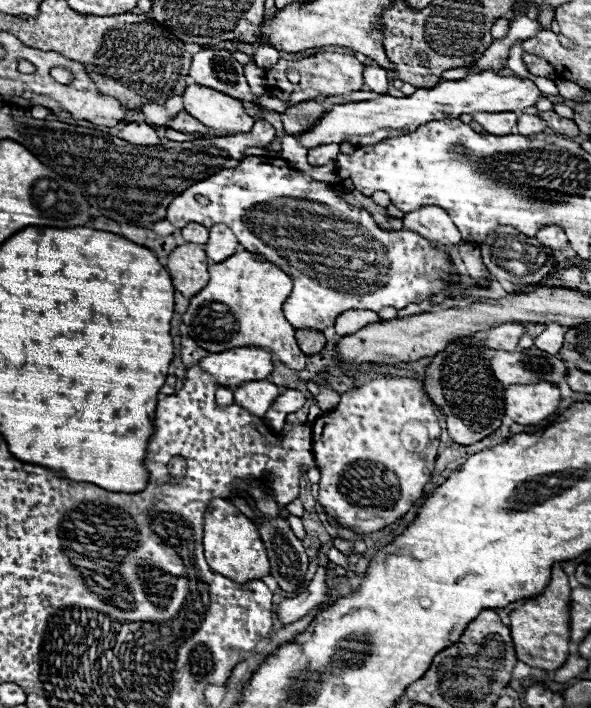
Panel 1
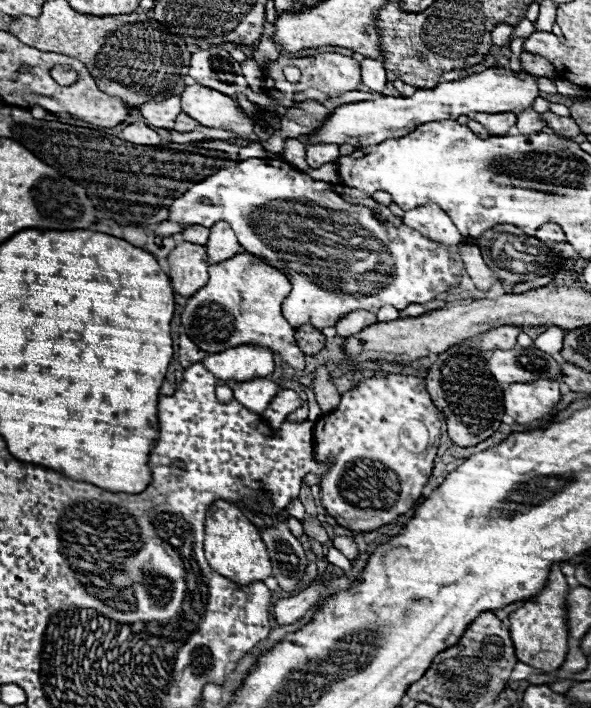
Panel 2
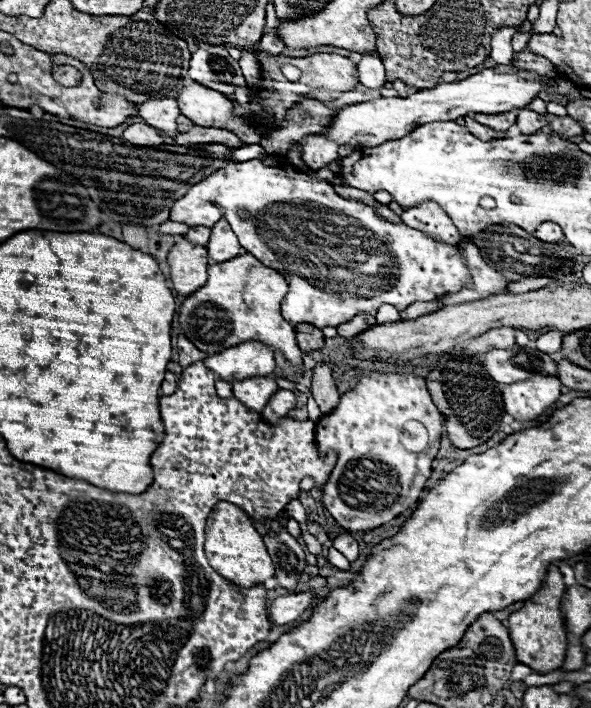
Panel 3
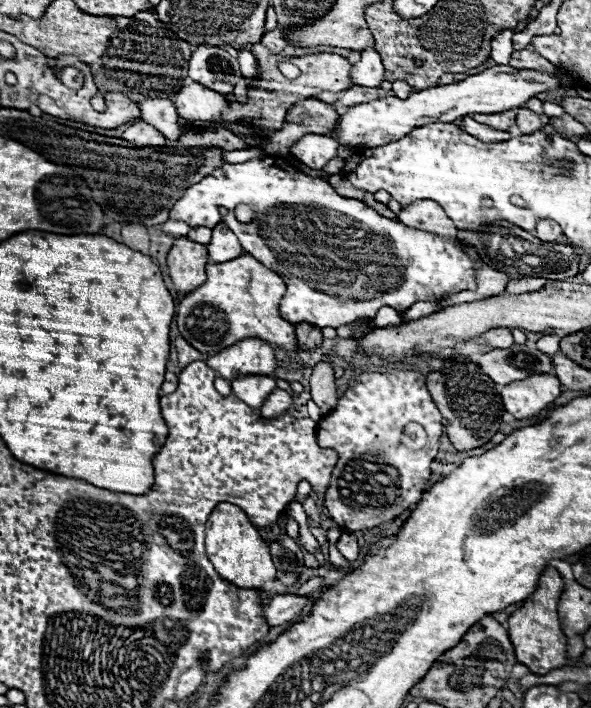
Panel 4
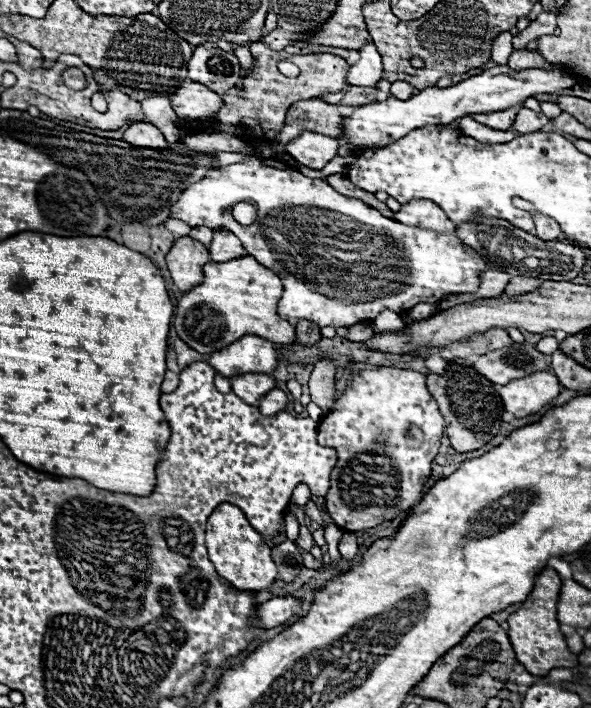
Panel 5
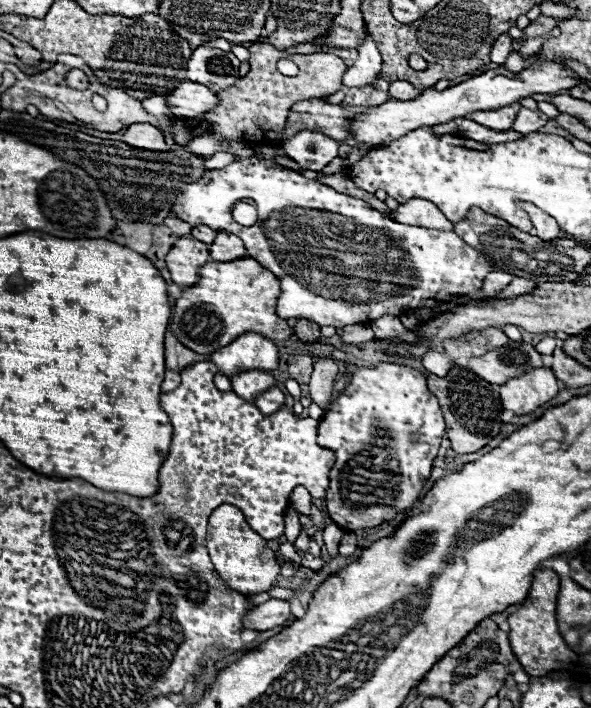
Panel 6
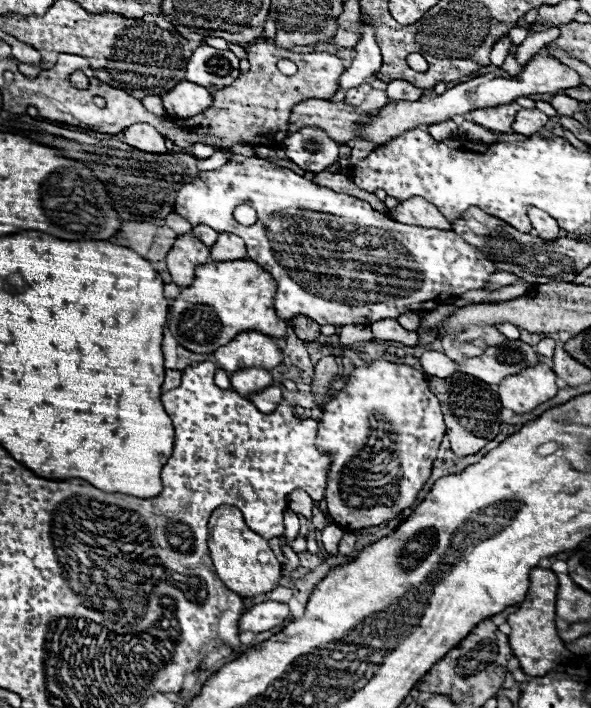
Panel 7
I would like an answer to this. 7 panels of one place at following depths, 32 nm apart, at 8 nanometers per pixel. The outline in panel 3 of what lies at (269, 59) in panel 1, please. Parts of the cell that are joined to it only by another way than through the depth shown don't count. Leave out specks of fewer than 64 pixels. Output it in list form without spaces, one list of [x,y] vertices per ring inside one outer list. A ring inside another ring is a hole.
[[[278,32],[264,34],[262,40],[260,40],[260,46],[262,46],[268,54],[276,54],[276,56],[284,50],[284,42],[278,38]]]

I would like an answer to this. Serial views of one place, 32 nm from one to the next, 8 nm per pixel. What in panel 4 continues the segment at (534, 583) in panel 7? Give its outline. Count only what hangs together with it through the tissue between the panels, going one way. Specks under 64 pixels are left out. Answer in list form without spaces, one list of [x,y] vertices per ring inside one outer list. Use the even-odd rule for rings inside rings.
[[[546,568],[538,580],[534,594],[528,596],[524,606],[508,618],[508,624],[510,624],[508,634],[514,644],[518,662],[524,664],[532,674],[538,674],[538,676],[544,676],[554,668],[564,668],[570,664],[568,650],[566,650],[566,636],[560,628],[558,610],[556,610],[562,588],[564,588],[564,582],[562,582],[562,576],[558,574],[558,570]]]

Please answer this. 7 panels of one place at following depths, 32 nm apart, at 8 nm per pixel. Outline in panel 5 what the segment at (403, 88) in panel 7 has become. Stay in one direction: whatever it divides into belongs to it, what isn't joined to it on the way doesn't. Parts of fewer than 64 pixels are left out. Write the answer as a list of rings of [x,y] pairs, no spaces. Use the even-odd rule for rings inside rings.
[[[396,80],[392,82],[392,88],[390,88],[390,96],[396,96],[400,100],[408,100],[408,96],[414,96],[418,90],[412,88],[408,82],[402,82],[402,80]]]

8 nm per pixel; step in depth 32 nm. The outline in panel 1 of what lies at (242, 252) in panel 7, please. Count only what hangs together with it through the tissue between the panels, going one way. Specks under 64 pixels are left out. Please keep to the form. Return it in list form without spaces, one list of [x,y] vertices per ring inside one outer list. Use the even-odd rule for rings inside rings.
[[[216,224],[210,228],[210,238],[204,248],[210,262],[222,262],[232,254],[236,254],[238,240],[226,224]]]

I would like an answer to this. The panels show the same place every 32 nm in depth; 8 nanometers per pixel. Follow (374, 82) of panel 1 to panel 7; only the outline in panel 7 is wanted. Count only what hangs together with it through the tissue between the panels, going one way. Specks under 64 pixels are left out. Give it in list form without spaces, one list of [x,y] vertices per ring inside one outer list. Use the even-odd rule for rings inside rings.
[[[364,12],[360,14],[360,40],[356,44],[356,58],[350,68],[346,68],[340,76],[340,90],[348,90],[354,86],[360,86],[368,82],[368,78],[374,76],[374,72],[382,64],[380,48],[376,44],[376,34],[374,34],[374,24],[370,16]]]

